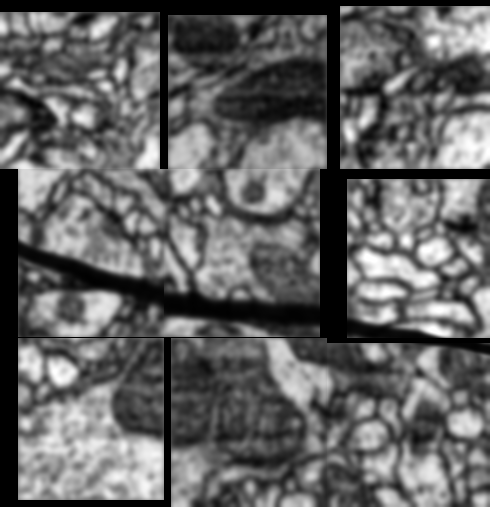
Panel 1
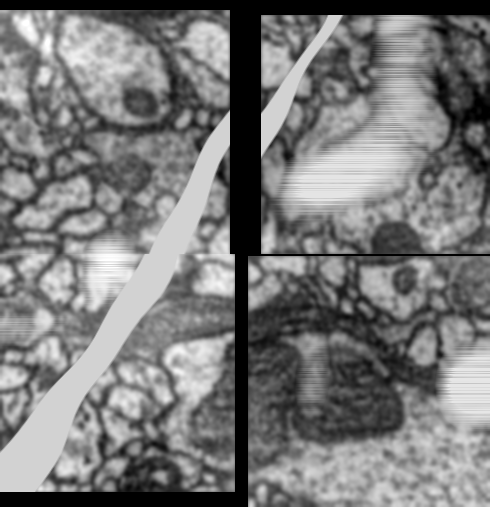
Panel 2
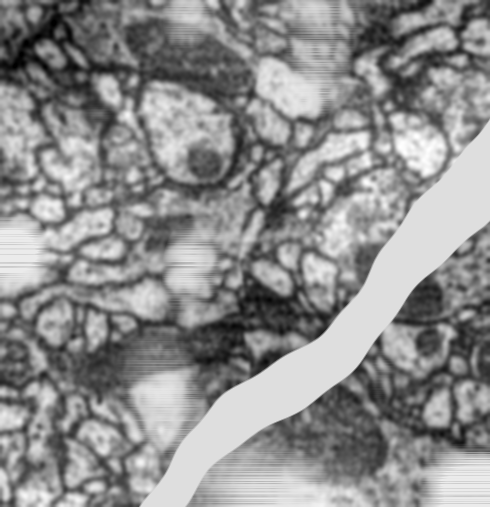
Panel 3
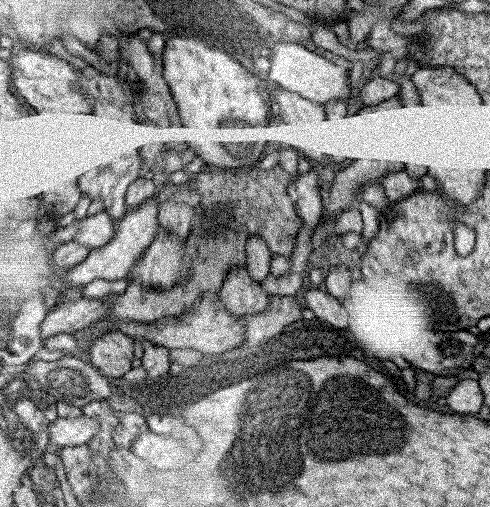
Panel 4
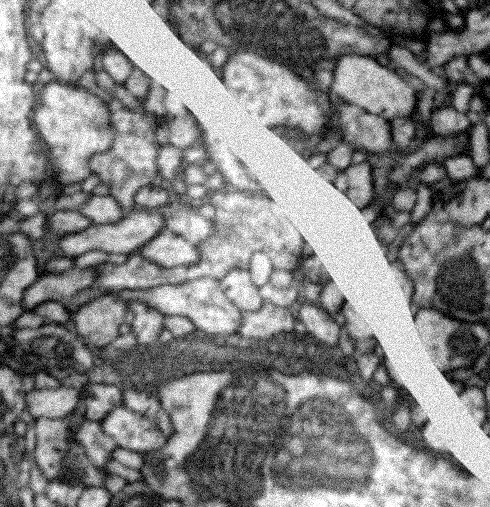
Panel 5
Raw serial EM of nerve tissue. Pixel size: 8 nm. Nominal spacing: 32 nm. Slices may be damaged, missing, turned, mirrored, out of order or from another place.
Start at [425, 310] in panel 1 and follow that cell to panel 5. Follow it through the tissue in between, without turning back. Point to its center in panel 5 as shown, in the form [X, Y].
[59, 286]

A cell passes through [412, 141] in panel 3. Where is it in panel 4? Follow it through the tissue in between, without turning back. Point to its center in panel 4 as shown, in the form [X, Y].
[450, 99]

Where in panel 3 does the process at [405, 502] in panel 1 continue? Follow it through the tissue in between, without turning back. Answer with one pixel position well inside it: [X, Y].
[73, 502]

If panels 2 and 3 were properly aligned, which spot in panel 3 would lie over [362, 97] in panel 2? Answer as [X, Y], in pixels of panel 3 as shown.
[372, 127]

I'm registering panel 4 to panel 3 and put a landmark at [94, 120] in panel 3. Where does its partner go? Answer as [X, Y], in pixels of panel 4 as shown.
[127, 88]

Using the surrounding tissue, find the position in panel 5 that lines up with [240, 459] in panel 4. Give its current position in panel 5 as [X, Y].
[205, 460]

